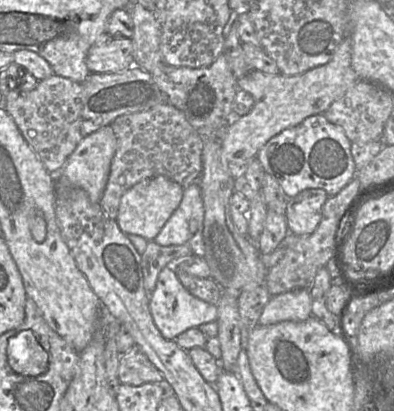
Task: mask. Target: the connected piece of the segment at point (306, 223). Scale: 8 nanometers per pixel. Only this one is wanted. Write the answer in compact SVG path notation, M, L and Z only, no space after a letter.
M306 189L298 193L287 203L285 216L290 233L310 235L318 227L323 206L328 199L323 189Z

